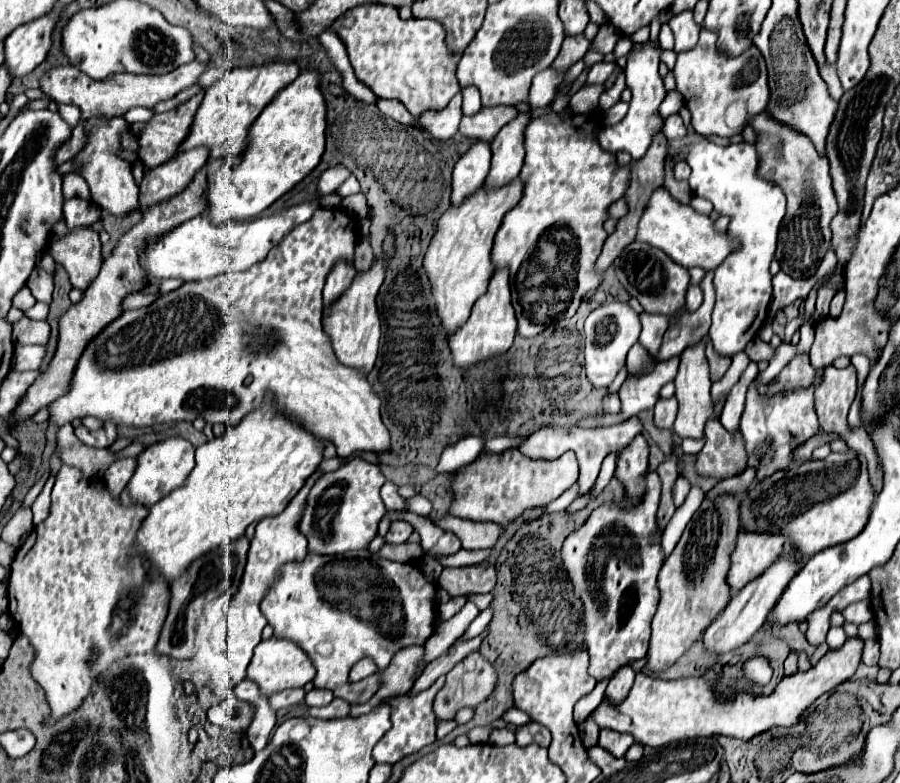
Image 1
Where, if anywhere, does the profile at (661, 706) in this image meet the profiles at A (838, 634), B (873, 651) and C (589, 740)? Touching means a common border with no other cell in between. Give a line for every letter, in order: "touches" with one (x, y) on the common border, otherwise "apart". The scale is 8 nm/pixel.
A: touches (841, 647)
B: touches (862, 651)
C: touches (595, 721)

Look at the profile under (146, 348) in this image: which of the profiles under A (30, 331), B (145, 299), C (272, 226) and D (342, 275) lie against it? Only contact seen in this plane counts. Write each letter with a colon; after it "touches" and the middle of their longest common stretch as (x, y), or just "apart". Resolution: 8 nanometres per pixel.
A: apart
B: touches (143, 306)
C: touches (262, 260)
D: touches (328, 275)

